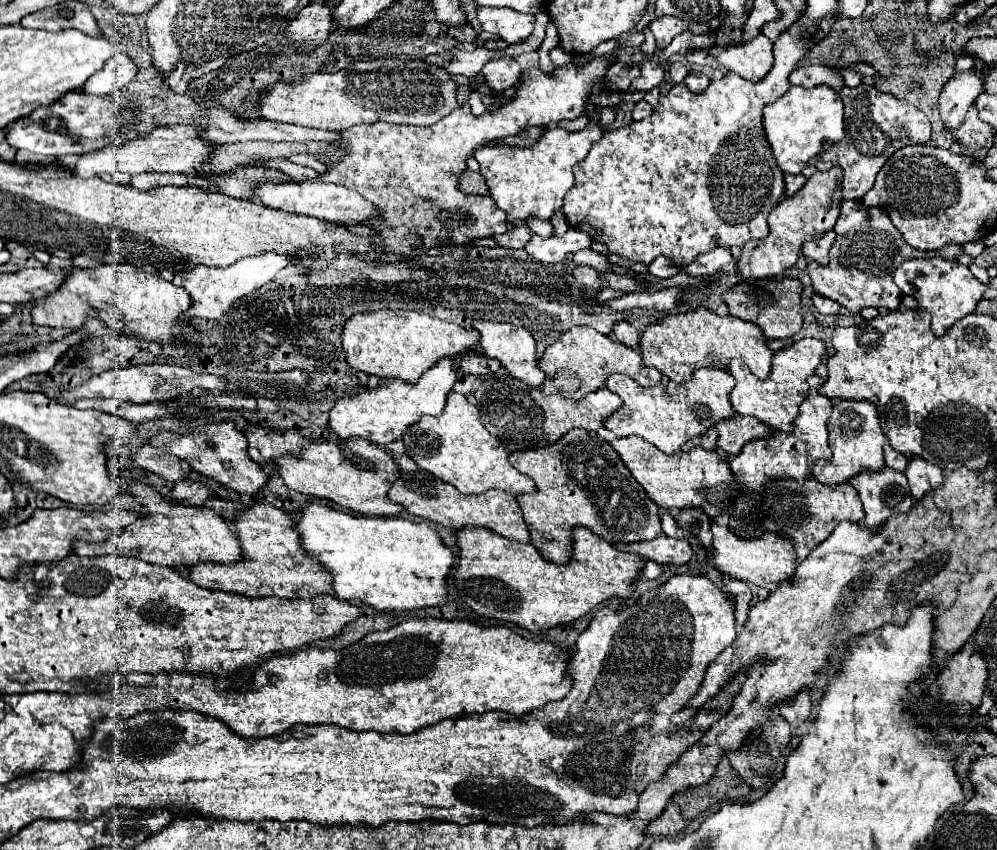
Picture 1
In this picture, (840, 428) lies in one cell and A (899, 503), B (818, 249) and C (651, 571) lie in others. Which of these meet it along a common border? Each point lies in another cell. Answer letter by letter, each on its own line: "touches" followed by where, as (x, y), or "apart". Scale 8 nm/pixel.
A: touches (866, 472)
B: apart
C: apart

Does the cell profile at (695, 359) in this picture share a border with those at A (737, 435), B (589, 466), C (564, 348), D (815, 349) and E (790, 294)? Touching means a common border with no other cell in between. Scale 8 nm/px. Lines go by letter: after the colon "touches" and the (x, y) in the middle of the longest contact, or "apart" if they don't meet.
A: apart
B: apart
C: touches (649, 366)
D: touches (750, 369)
E: touches (750, 321)

